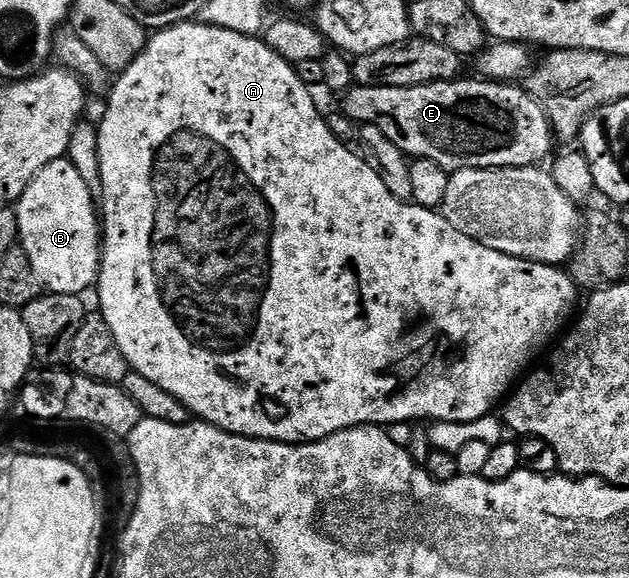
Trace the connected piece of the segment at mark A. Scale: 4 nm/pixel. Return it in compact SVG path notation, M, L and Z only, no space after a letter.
M185 21L168 25L165 31L151 36L143 53L122 72L120 79L111 88L112 96L108 99L108 108L104 111L104 120L98 123L100 137L101 177L104 186L102 198L102 227L110 231L112 239L105 238L102 243L102 281L112 285L116 295L132 295L136 299L136 317L114 317L108 319L110 331L118 341L131 370L142 373L142 377L150 377L154 385L162 385L166 393L178 397L182 405L186 405L197 420L221 427L232 435L245 435L248 439L271 439L273 443L315 443L318 439L328 439L339 431L348 431L351 427L369 425L389 425L388 423L412 423L415 419L428 419L437 423L469 423L493 414L496 402L513 390L514 384L521 378L520 370L555 337L559 336L560 323L568 318L571 320L572 306L576 303L578 284L567 270L551 263L535 263L529 259L519 259L506 253L498 253L478 240L463 235L457 227L450 225L439 210L430 207L417 207L411 201L394 197L384 184L379 171L367 158L359 159L349 144L341 143L328 127L328 120L316 108L312 95L293 64L288 63L273 47L269 47L263 38L243 35L230 29L214 27L203 21Z

